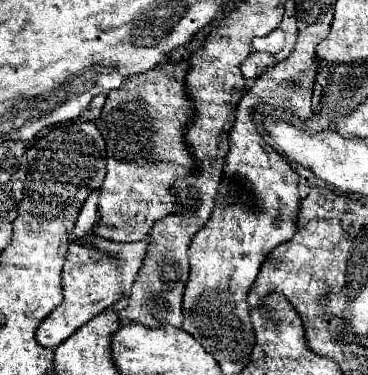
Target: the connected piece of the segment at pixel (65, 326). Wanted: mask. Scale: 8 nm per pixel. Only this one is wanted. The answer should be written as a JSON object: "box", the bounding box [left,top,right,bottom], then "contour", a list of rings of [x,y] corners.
{"box":[36,236,149,348],"contour":[[[87,236],[85,242],[83,238],[71,240],[62,268],[63,300],[49,314],[49,318],[45,318],[45,322],[40,324],[36,331],[37,342],[41,346],[55,348],[91,318],[95,318],[99,312],[107,310],[119,300],[129,298],[133,278],[143,264],[147,246],[149,246],[149,240],[133,242],[133,244],[117,244],[117,242],[101,240],[97,236]]]}

